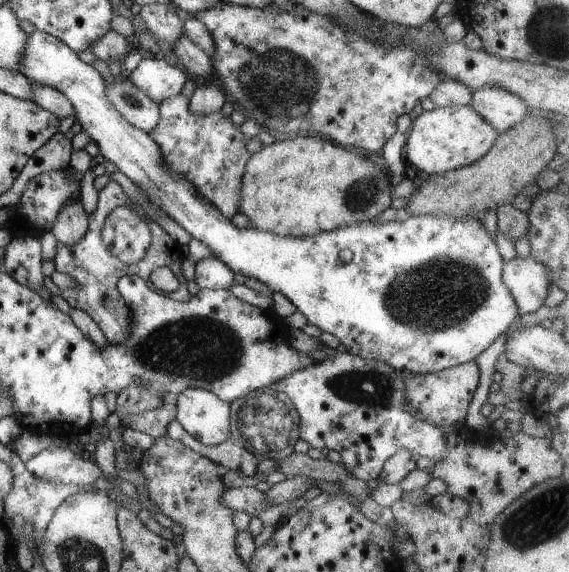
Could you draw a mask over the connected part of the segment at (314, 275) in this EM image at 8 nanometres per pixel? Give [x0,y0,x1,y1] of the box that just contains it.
[18,30,520,375]

